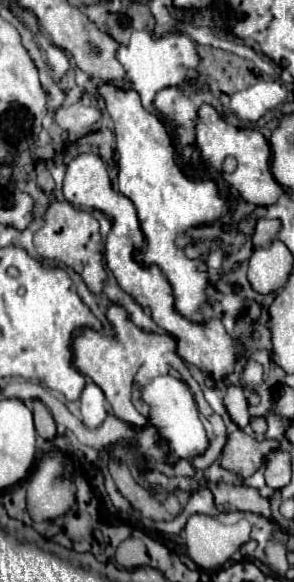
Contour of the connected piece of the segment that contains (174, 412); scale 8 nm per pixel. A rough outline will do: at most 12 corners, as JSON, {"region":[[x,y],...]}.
{"region":[[181,377],[139,387],[167,465],[209,447],[197,401]]}

